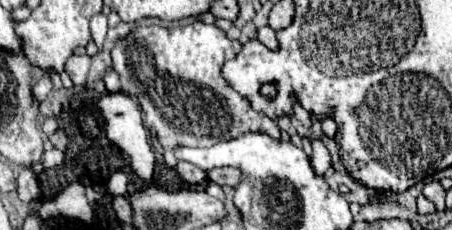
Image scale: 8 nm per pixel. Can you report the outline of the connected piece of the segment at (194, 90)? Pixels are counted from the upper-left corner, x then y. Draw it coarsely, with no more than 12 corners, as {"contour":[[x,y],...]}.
{"contour":[[200,20],[114,44],[122,92],[164,148],[264,132],[222,80],[242,44]]}

